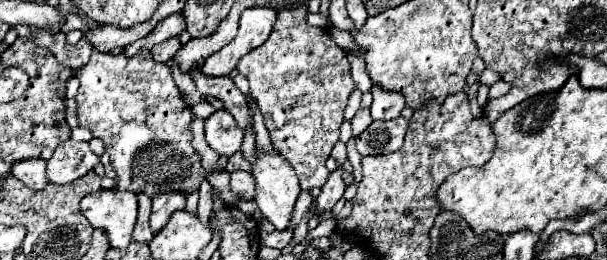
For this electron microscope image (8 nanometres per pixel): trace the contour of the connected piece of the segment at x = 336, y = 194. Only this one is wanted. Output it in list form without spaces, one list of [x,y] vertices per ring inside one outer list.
[[[338,170],[330,172],[330,176],[328,176],[326,184],[322,186],[322,192],[320,192],[318,200],[316,200],[318,210],[320,210],[320,212],[322,212],[322,210],[330,210],[330,208],[342,198],[344,190],[346,190],[346,184],[344,184],[340,172],[338,172]]]

